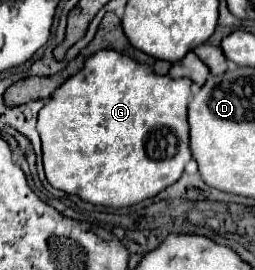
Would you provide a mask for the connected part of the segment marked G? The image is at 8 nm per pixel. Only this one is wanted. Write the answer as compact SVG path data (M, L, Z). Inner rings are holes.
M100 50L94 56L90 56L84 62L84 68L70 76L50 98L48 104L44 104L44 108L38 114L38 132L42 138L42 156L44 156L44 170L46 170L46 178L48 182L58 188L64 190L68 194L78 194L82 200L92 202L92 204L102 204L102 206L112 206L112 208L122 208L122 206L132 206L138 204L146 198L156 196L158 192L162 192L164 188L168 188L170 184L174 184L182 172L186 162L192 160L192 152L190 152L190 126L188 126L188 100L190 100L190 78L168 78L168 76L158 76L152 68L132 60L130 56L124 56L120 52L114 50Z

